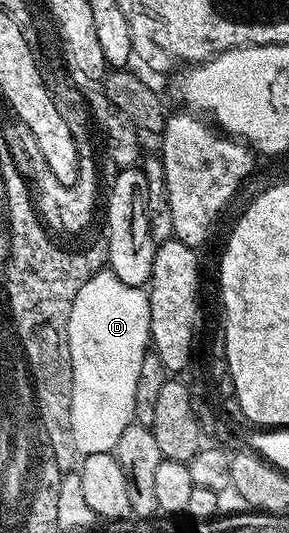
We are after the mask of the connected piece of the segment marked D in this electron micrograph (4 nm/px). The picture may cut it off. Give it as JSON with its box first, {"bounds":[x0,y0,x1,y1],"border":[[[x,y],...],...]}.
{"bounds":[69,269,151,456],"border":[[[110,269],[98,271],[89,282],[95,287],[95,301],[87,301],[89,307],[81,307],[73,301],[73,313],[69,313],[69,344],[74,352],[75,363],[87,365],[87,405],[73,405],[73,445],[80,456],[93,453],[114,452],[121,433],[135,418],[135,394],[137,373],[141,373],[141,361],[149,353],[151,341],[151,301],[143,287],[125,285]]]}

